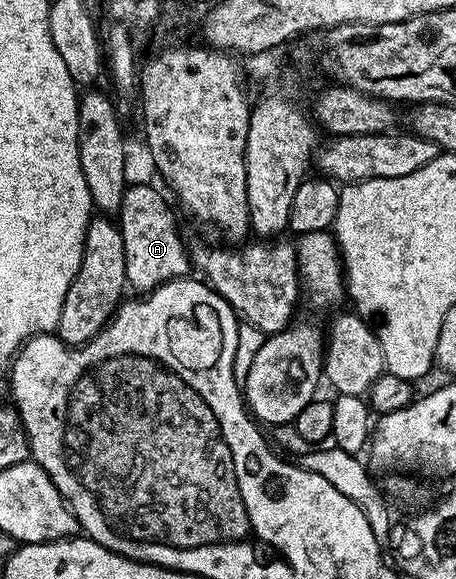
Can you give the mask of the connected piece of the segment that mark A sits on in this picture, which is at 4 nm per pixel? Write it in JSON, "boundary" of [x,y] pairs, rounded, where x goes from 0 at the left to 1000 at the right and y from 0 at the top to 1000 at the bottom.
{"boundary":[[[289,316],[274,328],[274,342],[265,342],[265,363],[257,368],[257,385],[261,389],[261,396],[265,397],[265,411],[274,418],[274,473],[279,475],[279,489],[292,499],[298,497],[298,506],[305,508],[327,508],[340,497],[351,497],[353,492],[366,491],[373,484],[390,484],[395,480],[408,478],[412,475],[410,468],[421,468],[423,463],[423,449],[414,440],[414,428],[410,435],[410,428],[401,423],[401,408],[393,402],[393,387],[384,382],[384,373],[375,368],[375,359],[366,354],[366,345],[355,339],[353,333],[346,332],[344,326],[338,325],[331,318],[296,318]]]}

